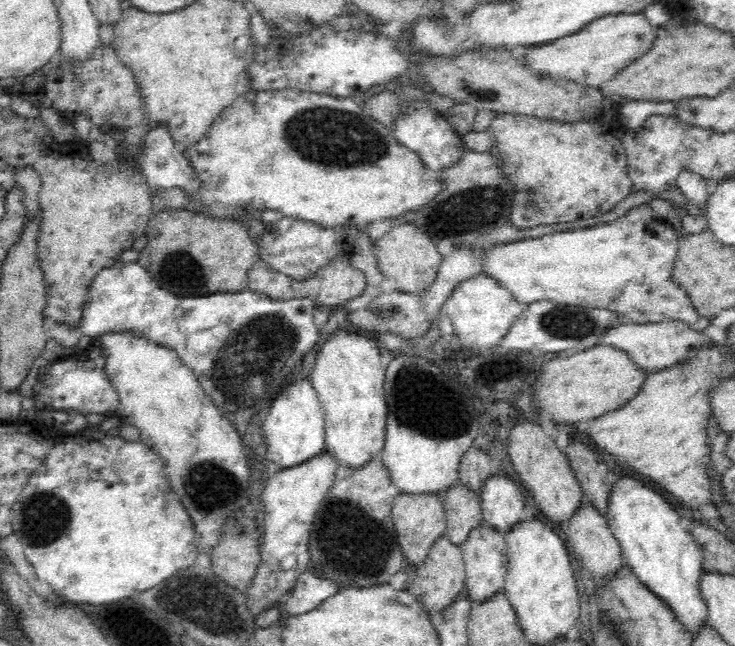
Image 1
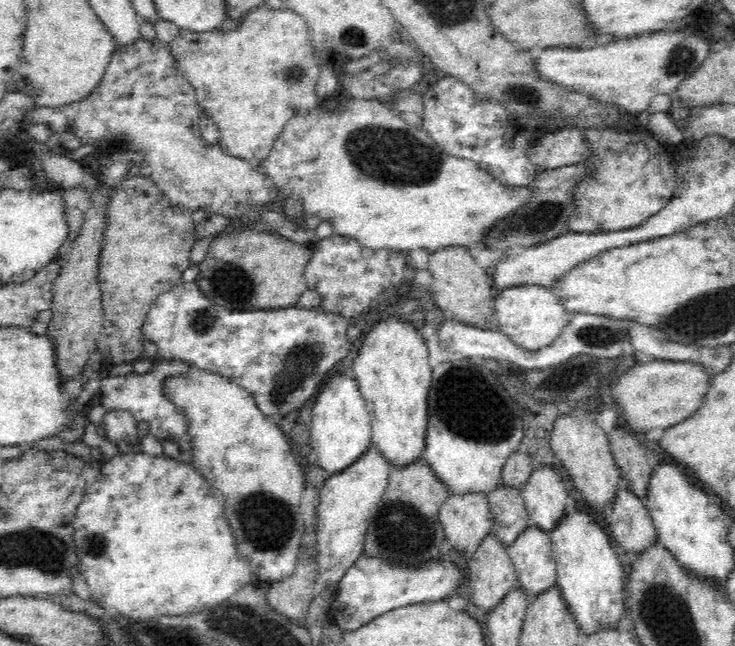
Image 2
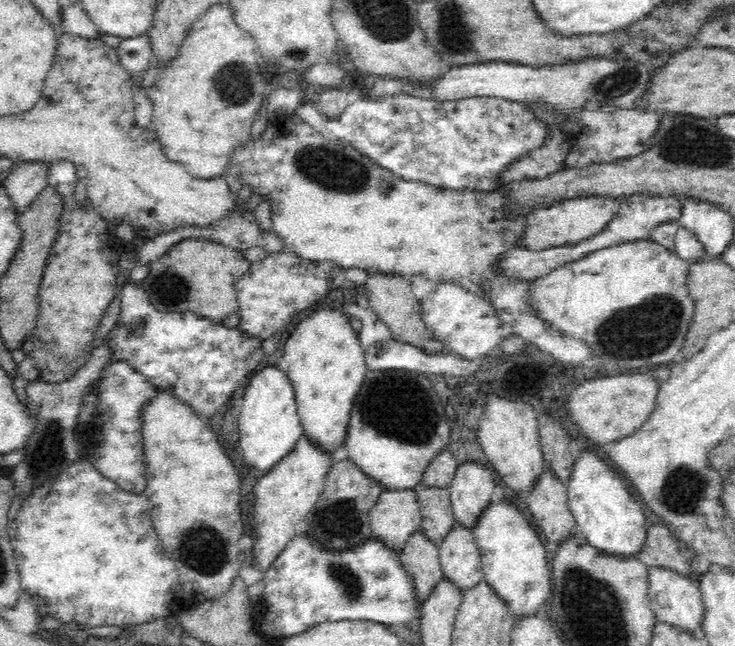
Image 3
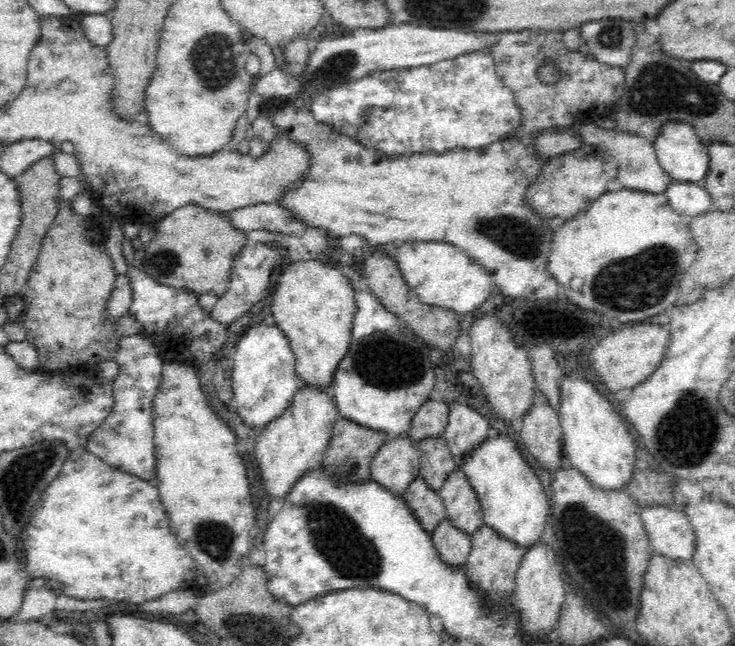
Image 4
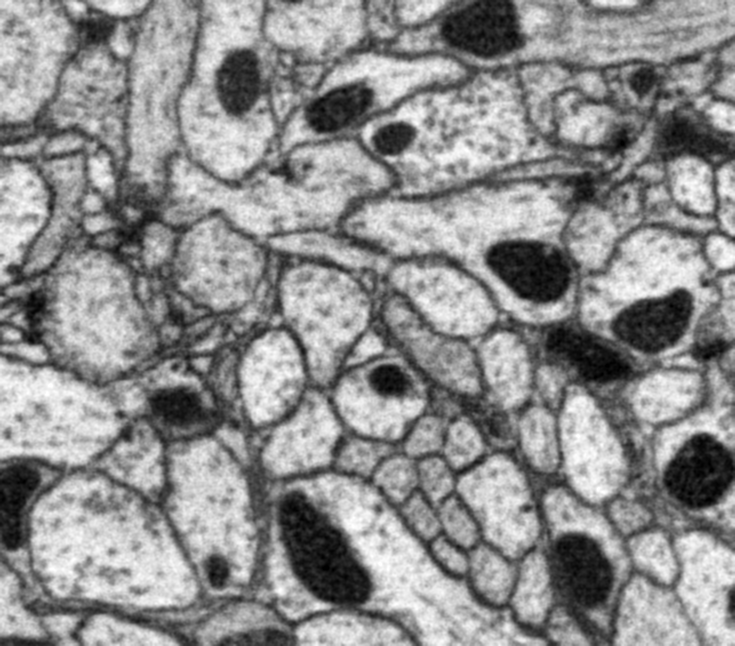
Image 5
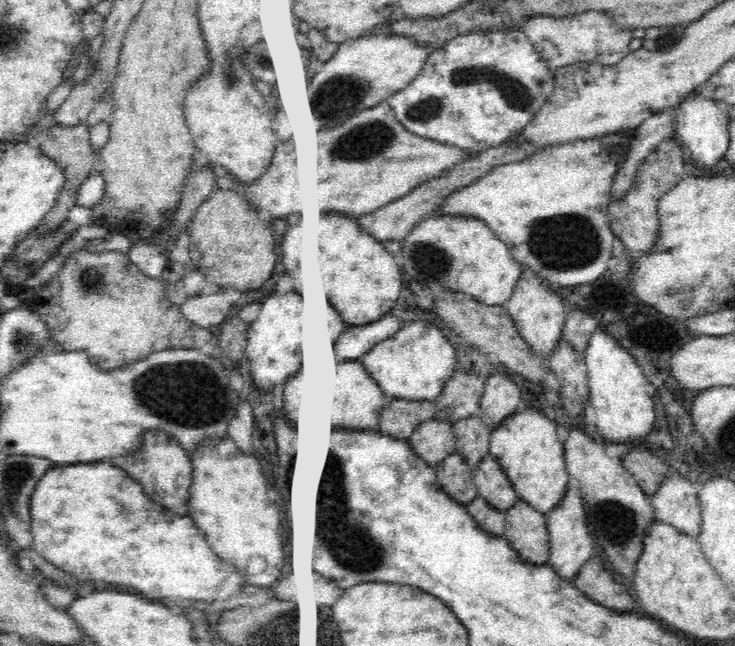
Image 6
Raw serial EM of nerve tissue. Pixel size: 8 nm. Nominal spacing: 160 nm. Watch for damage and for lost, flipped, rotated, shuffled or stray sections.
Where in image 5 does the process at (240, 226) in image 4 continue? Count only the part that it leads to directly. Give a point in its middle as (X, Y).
(323, 246)

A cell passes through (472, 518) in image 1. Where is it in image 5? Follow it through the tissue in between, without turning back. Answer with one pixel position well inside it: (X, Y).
(438, 481)

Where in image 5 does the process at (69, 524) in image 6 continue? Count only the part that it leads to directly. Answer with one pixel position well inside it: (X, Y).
(90, 540)

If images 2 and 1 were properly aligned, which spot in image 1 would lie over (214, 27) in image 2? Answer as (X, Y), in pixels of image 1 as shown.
(168, 9)

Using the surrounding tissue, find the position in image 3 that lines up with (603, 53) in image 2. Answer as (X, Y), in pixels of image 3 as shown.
(541, 69)

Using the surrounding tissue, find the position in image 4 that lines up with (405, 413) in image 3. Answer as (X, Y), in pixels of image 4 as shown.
(401, 378)

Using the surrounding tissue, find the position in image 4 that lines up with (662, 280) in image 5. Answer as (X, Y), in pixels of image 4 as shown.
(646, 234)

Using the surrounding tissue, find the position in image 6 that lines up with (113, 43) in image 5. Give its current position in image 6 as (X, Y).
(109, 29)

